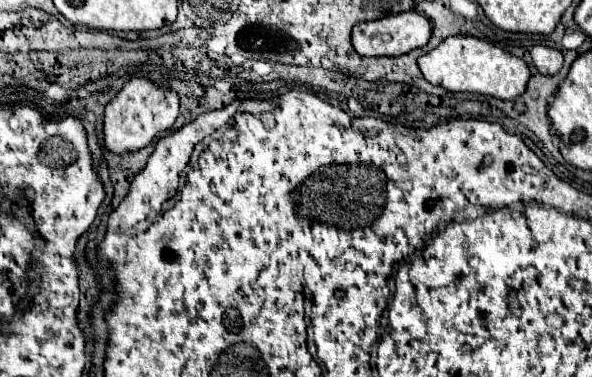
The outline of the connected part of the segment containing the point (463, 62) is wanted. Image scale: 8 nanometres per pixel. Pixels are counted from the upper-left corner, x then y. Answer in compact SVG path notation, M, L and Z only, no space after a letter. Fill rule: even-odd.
M450 36L442 40L434 50L418 58L418 66L424 78L434 86L442 86L450 92L488 94L500 100L512 100L524 94L530 78L530 70L522 58L474 36Z

